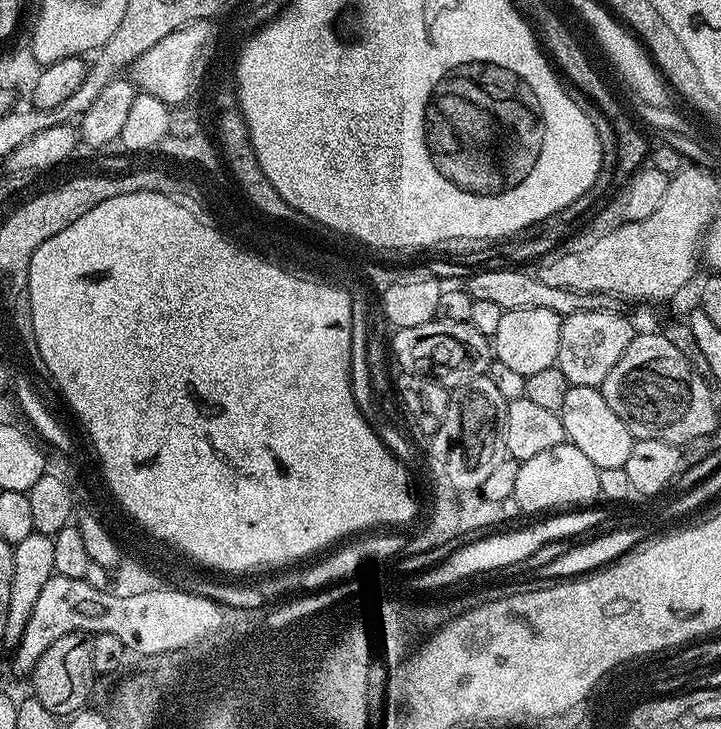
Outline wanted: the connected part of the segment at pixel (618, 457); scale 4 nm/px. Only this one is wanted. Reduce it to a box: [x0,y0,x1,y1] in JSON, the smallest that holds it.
[558,387,634,468]

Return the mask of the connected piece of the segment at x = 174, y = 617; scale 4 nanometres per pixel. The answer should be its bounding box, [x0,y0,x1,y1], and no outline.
[12,575,219,678]

